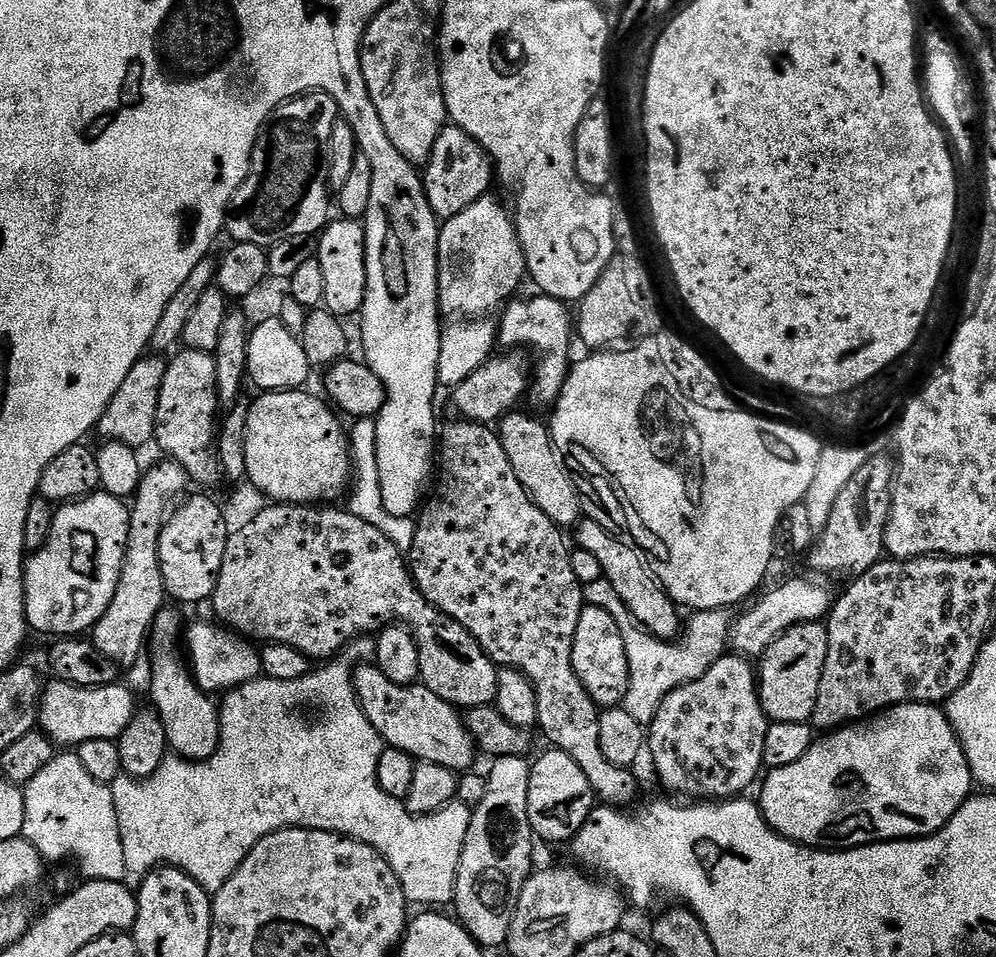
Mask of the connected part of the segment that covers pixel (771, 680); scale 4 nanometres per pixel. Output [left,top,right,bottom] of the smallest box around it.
[758,623,828,723]

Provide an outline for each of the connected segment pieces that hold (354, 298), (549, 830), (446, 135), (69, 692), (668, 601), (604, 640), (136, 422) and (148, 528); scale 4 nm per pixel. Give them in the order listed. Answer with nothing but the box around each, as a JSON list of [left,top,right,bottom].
[[318,218,366,318],[528,750,598,844],[422,126,494,222],[38,680,138,748],[575,518,682,642],[572,604,630,710],[98,354,168,450],[90,458,190,670]]

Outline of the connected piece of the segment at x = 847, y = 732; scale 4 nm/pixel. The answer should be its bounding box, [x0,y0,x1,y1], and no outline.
[758,704,974,850]

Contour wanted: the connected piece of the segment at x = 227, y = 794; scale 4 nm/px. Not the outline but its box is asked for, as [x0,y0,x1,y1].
[110,634,472,906]

